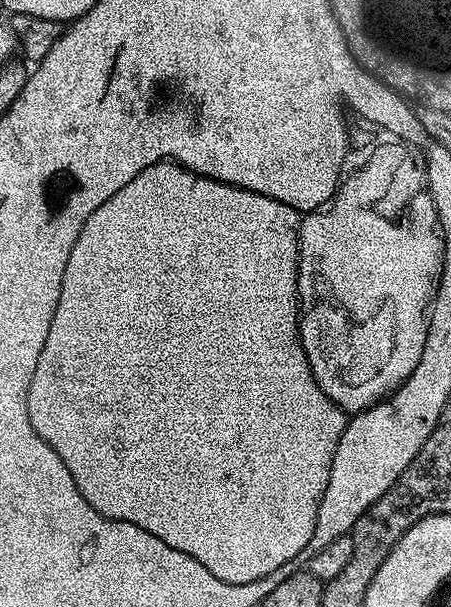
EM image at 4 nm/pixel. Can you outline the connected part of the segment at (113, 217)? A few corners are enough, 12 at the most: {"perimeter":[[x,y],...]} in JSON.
{"perimeter":[[143,168],[25,399],[83,500],[251,584],[345,411],[288,201]]}

